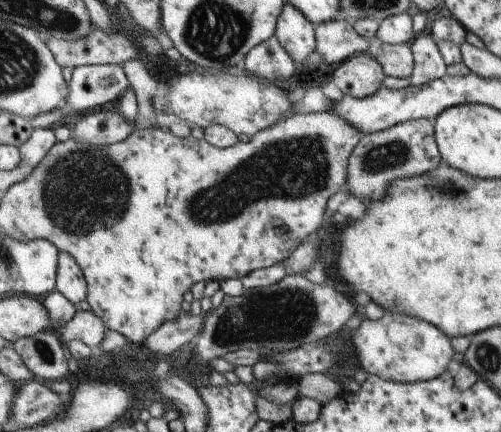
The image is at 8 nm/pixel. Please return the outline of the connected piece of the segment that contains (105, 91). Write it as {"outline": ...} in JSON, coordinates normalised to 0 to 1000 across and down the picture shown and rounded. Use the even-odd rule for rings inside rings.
{"outline":[[[238,148],[172,150],[152,155],[144,164],[144,178],[138,194],[138,220],[130,238],[102,257],[88,257],[58,273],[58,285],[66,296],[92,296],[110,292],[110,280],[126,271],[142,269],[154,273],[176,257],[192,257],[210,248],[226,245],[226,234],[236,231],[257,206],[257,183]]]}

